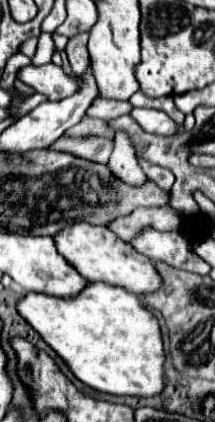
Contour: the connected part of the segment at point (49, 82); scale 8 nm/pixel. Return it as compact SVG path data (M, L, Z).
M47 64L47 66L25 66L17 74L19 80L35 88L37 92L45 94L49 100L63 100L77 90L75 76L67 76L61 66Z

